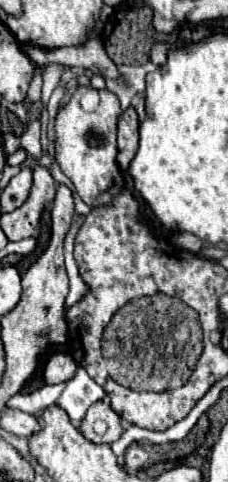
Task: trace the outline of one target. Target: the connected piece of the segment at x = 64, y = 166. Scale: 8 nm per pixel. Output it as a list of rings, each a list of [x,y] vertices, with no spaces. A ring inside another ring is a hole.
[[[77,87],[73,97],[59,109],[55,119],[55,161],[61,171],[73,181],[75,191],[89,207],[107,205],[113,197],[117,197],[123,189],[123,175],[115,161],[117,157],[117,117],[121,115],[119,99],[109,89],[101,89],[99,105],[93,111],[85,111],[81,107],[81,97],[85,95],[85,87]],[[97,131],[103,135],[101,147],[91,147],[87,143],[87,133]]]

